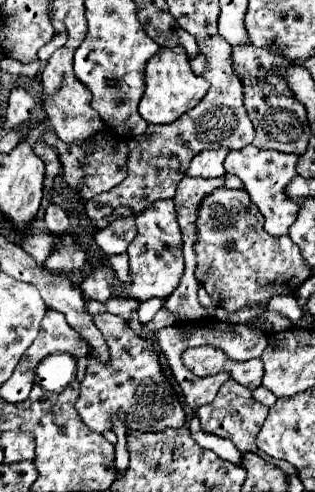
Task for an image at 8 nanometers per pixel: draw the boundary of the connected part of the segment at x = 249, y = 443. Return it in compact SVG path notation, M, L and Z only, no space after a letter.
M233 378L227 380L227 382L221 386L221 390L217 392L217 396L215 396L215 400L213 400L211 404L205 404L205 406L197 408L197 416L199 416L199 420L201 420L201 430L231 440L241 452L253 452L253 454L259 454L259 456L261 456L263 460L267 460L269 464L279 466L285 474L289 474L289 472L297 474L295 468L293 468L289 462L285 462L285 460L277 460L277 458L269 458L265 452L261 452L261 450L257 448L257 444L255 444L255 436L257 436L259 428L263 426L267 414L269 414L269 410L267 410L265 406L261 406L261 404L257 404L257 402L251 400L251 396L249 396L249 388L237 384Z

